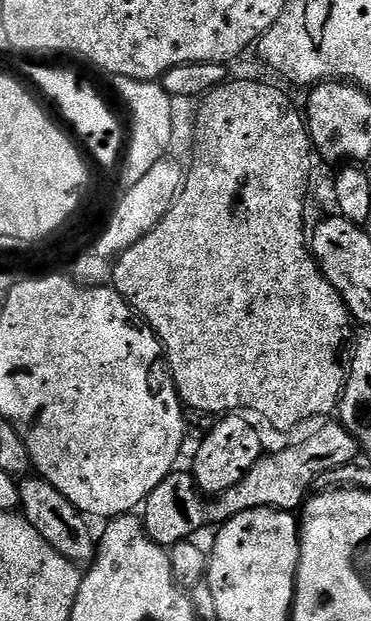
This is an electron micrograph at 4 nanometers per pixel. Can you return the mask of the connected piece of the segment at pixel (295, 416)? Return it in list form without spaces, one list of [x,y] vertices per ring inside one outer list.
[[[229,79],[224,85],[219,85],[210,93],[206,93],[200,102],[193,163],[184,174],[184,184],[180,189],[177,208],[167,214],[167,219],[159,227],[155,227],[116,258],[113,266],[117,266],[113,269],[111,281],[112,288],[116,289],[117,294],[157,332],[163,356],[169,366],[169,376],[173,378],[173,386],[177,389],[182,406],[190,410],[193,408],[197,413],[217,413],[216,415],[229,415],[234,411],[258,413],[263,420],[270,421],[277,429],[293,429],[312,417],[321,417],[332,409],[334,412],[340,406],[347,372],[343,364],[343,354],[350,348],[351,338],[355,333],[355,322],[349,316],[349,309],[339,291],[321,274],[321,268],[317,266],[317,261],[307,244],[305,209],[307,210],[309,170],[314,164],[315,150],[313,142],[309,140],[306,118],[302,110],[300,113],[293,106],[292,99],[283,90],[276,89],[273,85],[264,85],[261,81]]]

